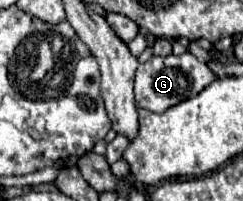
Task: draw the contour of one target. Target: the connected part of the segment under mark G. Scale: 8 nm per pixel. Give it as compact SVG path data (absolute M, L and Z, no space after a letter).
M191 53L169 55L169 57L153 55L147 63L141 63L135 71L135 105L153 113L163 113L169 107L189 97L195 97L215 79L217 77L211 73L211 69L203 61L197 61Z

